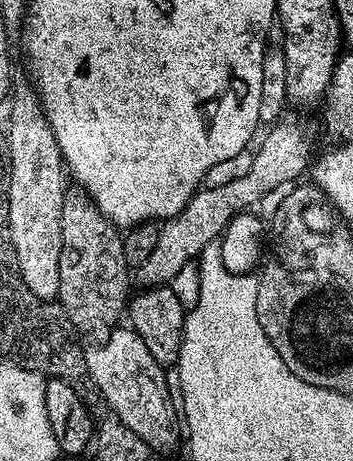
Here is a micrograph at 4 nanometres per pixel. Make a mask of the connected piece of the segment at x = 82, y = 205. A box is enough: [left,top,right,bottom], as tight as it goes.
[56,187,132,343]

